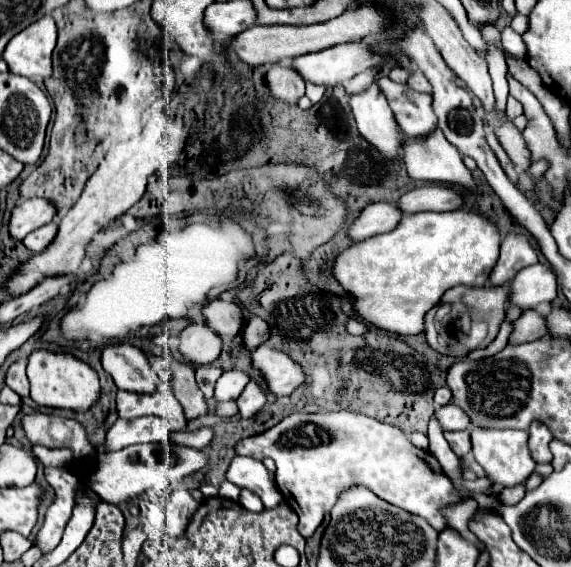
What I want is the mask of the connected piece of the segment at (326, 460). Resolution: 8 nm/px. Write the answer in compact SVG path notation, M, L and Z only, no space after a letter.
M347 410L291 414L291 416L283 418L279 424L275 424L273 428L269 428L267 432L241 440L235 450L241 456L251 456L257 460L263 460L263 458L275 460L275 464L277 464L276 477L279 478L277 486L283 496L291 494L289 500L295 502L295 510L299 516L299 532L305 538L313 536L313 532L323 522L323 516L335 506L335 500L349 484L367 486L369 490L379 494L379 498L391 502L393 506L399 506L407 512L427 518L427 522L431 522L431 526L435 526L435 530L439 530L439 532L447 526L441 510L445 506L451 506L451 504L471 498L471 494L455 490L455 486L449 482L449 478L441 470L441 464L437 462L437 458L421 448L415 448L411 444L411 440L407 438L407 434L403 434L403 430L399 430L391 424L379 422L375 418L369 418L365 414L355 414L355 412L347 412Z

